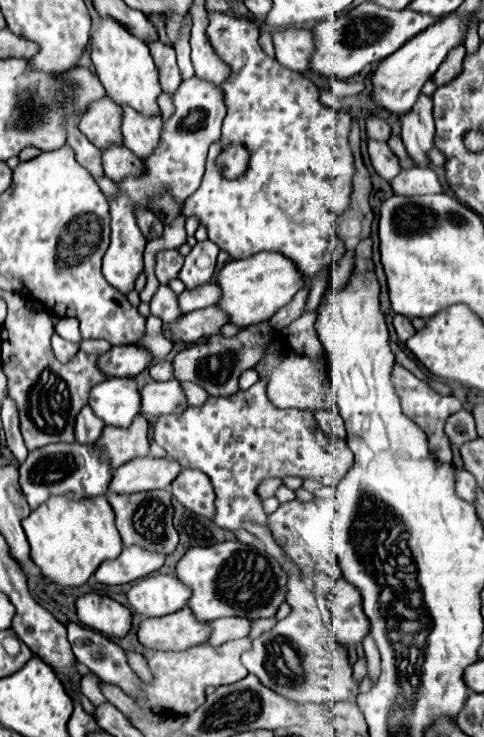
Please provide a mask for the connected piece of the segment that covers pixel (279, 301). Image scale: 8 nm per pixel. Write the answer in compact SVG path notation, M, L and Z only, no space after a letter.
M256 253L248 259L228 261L216 275L216 283L222 291L220 301L216 303L228 317L232 325L248 327L252 323L268 321L282 305L286 305L300 287L304 287L304 281L300 279L298 269L292 265L292 261L284 259L280 253Z

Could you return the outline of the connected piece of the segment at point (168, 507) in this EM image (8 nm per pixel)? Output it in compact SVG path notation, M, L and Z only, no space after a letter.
M148 491L148 493L130 493L130 495L106 493L106 499L116 513L116 529L126 547L140 545L144 549L158 551L164 555L170 555L176 549L178 533L172 527L174 507L172 507L170 491Z

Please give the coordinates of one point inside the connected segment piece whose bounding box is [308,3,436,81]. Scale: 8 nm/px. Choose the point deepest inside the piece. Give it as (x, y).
(345, 44)

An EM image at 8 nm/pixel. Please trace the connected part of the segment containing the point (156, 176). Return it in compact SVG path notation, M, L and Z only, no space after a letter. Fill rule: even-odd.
M198 77L182 81L180 87L172 93L174 115L164 121L160 143L150 153L150 157L144 159L144 173L124 177L118 183L118 195L108 199L112 241L104 255L102 273L120 293L128 293L134 287L138 273L144 269L142 253L146 247L146 237L138 227L136 209L148 209L150 201L160 195L170 195L178 205L182 205L200 187L208 147L220 139L220 127L226 115L226 107L220 95L220 87L200 81Z

